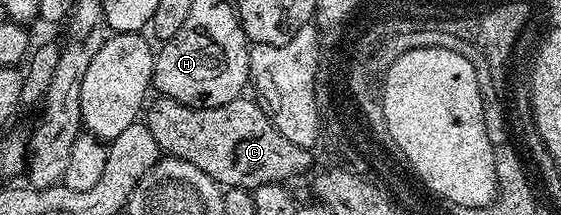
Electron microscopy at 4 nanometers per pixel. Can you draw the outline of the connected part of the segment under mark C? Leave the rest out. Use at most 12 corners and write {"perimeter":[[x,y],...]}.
{"perimeter":[[159,96],[164,153],[226,189],[286,183],[313,164],[258,101],[197,109]]}

